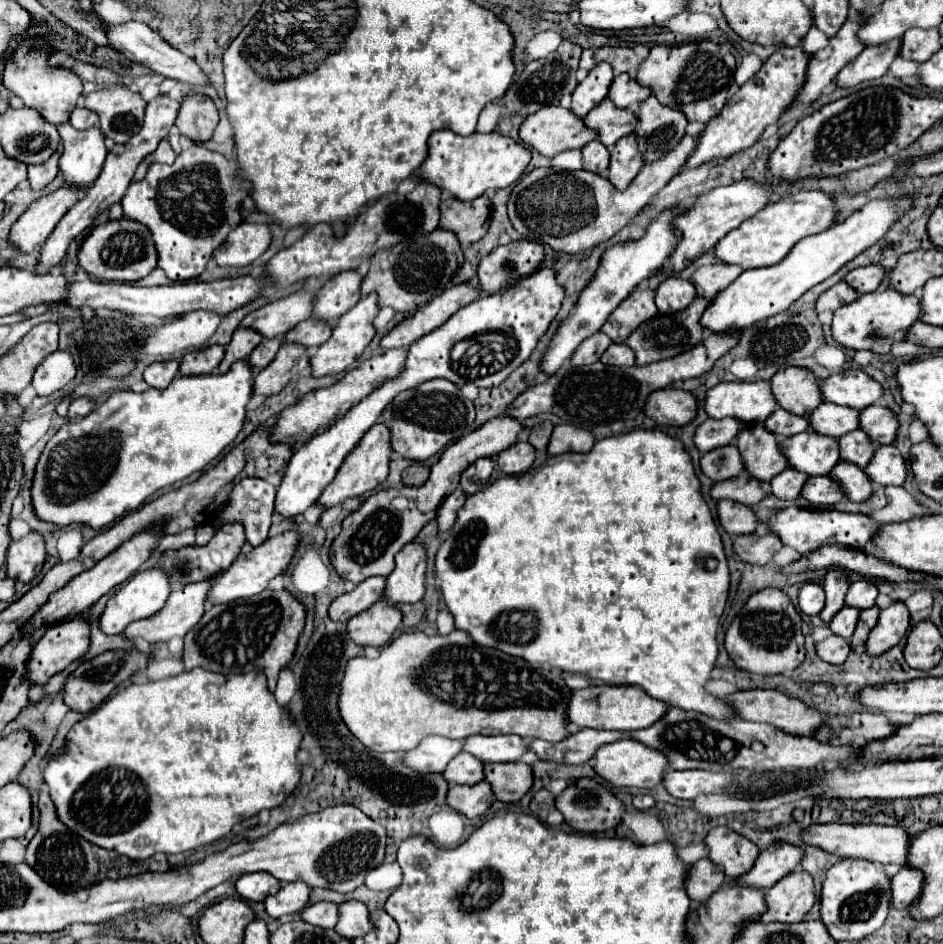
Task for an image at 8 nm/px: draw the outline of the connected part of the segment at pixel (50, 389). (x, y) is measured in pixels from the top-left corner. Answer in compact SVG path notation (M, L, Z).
M70 351L50 353L38 367L32 379L32 387L38 395L50 395L64 389L76 377L76 363Z

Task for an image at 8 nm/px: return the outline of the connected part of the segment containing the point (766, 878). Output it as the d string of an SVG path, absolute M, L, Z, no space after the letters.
M772 843L764 849L754 863L754 869L746 877L738 879L738 885L750 885L760 889L770 889L782 877L790 875L804 859L804 849L790 843Z

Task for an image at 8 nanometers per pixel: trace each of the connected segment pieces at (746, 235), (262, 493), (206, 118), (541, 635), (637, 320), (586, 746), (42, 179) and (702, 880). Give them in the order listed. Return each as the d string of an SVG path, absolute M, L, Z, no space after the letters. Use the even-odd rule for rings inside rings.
M798 191L792 193L786 199L780 199L768 209L758 211L754 217L744 221L742 227L732 229L724 239L720 239L714 245L714 253L720 261L730 265L740 265L742 269L756 269L756 267L768 267L782 261L790 249L808 235L816 235L824 229L828 229L834 223L838 207L830 199L830 195L822 191Z
M244 477L230 491L230 497L226 499L218 515L218 521L221 525L242 523L248 541L252 543L252 547L258 547L268 537L274 493L276 487L268 481L258 477Z
M190 95L184 97L184 105L180 107L176 127L182 135L196 143L204 143L212 139L212 133L218 125L218 109L210 97Z
M634 429L624 435L606 437L596 441L592 451L586 455L564 453L558 457L548 457L536 469L522 475L502 477L482 491L470 495L464 507L458 511L450 535L436 553L436 577L440 579L440 591L448 611L454 617L456 629L466 631L472 641L482 647L492 647L512 657L522 657L530 663L548 663L550 667L566 673L580 673L608 685L640 685L650 697L668 701L680 709L700 711L718 719L734 717L732 709L722 699L716 699L704 691L704 683L710 679L710 671L714 669L718 655L718 617L724 611L730 585L726 555L710 509L702 501L700 483L696 479L690 455L684 451L678 439L668 437L660 429Z
M642 287L636 289L614 313L610 315L610 321L602 327L602 331L614 341L614 343L624 343L626 337L646 319L656 317L658 309L654 305L654 291Z
M580 729L576 735L564 739L562 743L546 743L542 739L532 739L530 751L538 755L542 761L566 763L566 765L580 765L594 757L598 745L606 745L610 741L626 739L628 733L614 733L614 731L598 731L598 729Z
M58 149L58 151L52 155L52 159L48 159L46 163L42 163L42 165L30 165L30 167L28 167L28 181L30 181L30 187L32 187L34 191L42 191L42 189L56 177L60 151L62 151L62 149Z
M700 859L690 867L688 879L686 879L686 889L692 901L706 903L710 893L718 891L720 885L724 883L724 873L722 869L712 863L710 859Z

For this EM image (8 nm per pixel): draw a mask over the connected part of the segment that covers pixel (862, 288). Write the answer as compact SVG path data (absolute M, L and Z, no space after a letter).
M868 265L868 267L858 267L854 271L850 271L844 281L858 293L858 295L864 295L864 293L872 293L880 281L884 277L884 269L880 265Z

